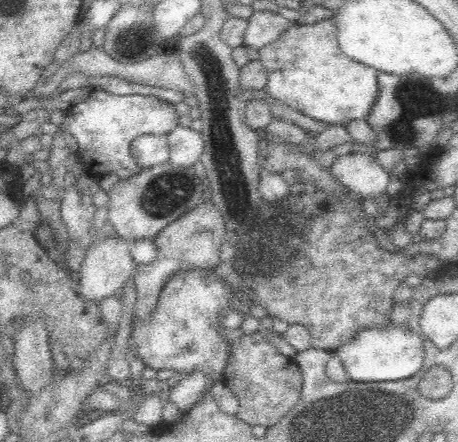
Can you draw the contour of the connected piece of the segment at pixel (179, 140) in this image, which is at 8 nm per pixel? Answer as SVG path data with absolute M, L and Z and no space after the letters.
M176 127L167 135L169 163L176 166L192 167L202 156L205 144L200 132L189 127Z

